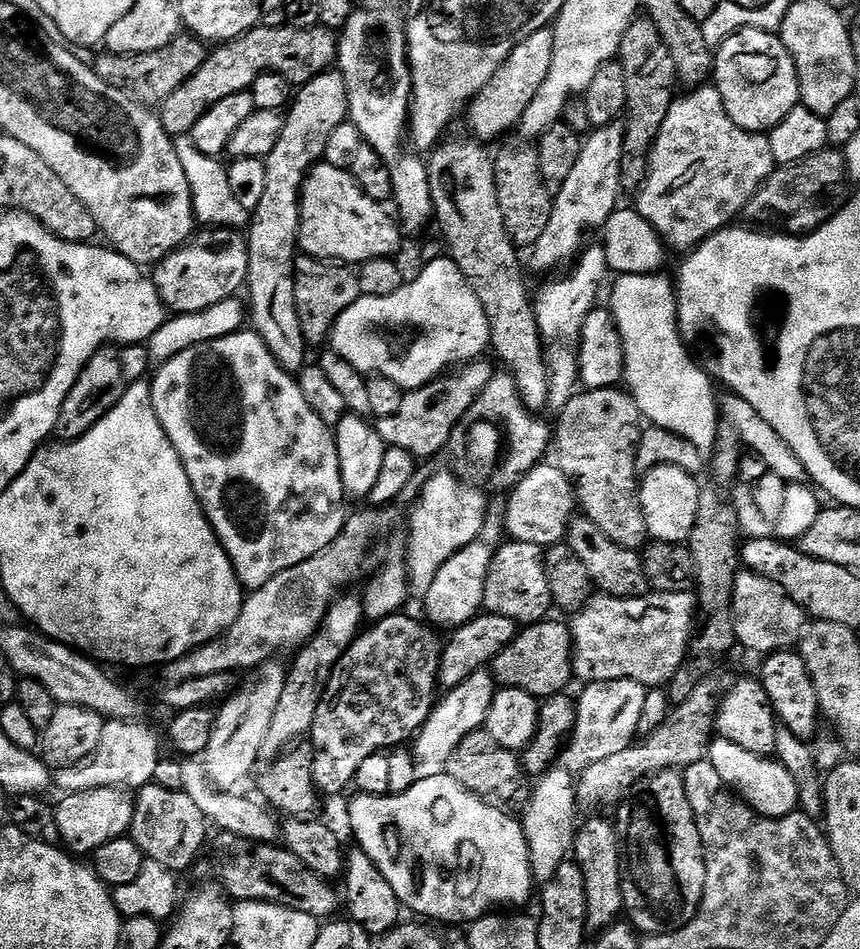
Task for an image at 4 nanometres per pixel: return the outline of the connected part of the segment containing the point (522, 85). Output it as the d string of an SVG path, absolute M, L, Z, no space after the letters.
M551 27L530 34L502 62L502 66L486 82L486 86L472 100L466 109L468 124L472 127L471 135L481 142L489 142L495 136L508 132L519 125L522 114L526 114L526 106L534 102L534 94L538 94L538 86L546 82L546 74L550 70L550 62L554 58L554 34Z

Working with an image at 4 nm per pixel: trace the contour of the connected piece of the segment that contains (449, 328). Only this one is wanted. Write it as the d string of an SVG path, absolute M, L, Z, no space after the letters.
M441 254L437 260L429 260L423 266L425 268L413 280L411 277L401 288L394 290L394 294L361 296L341 314L330 337L331 351L346 358L357 372L369 377L381 376L405 390L431 384L437 376L481 359L492 342L486 310L482 310L478 294L474 294L470 282L462 270L458 270L456 263Z

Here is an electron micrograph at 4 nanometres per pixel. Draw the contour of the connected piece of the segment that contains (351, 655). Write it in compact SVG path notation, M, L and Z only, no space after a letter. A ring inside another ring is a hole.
M404 615L388 616L385 620L375 621L371 625L373 628L365 627L328 679L310 733L310 747L314 754L312 773L317 793L338 795L347 784L355 781L358 766L362 766L366 758L411 741L436 707L442 640L435 636L437 633L423 619L411 620Z

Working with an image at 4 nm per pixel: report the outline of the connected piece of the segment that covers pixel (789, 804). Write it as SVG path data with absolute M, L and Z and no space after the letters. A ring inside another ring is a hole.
M719 738L713 739L706 758L714 766L714 770L718 770L718 778L722 778L725 786L732 789L758 815L777 820L797 811L800 803L799 786L795 784L790 771L776 758L750 754L750 750L742 750L742 746L734 746L734 742Z

